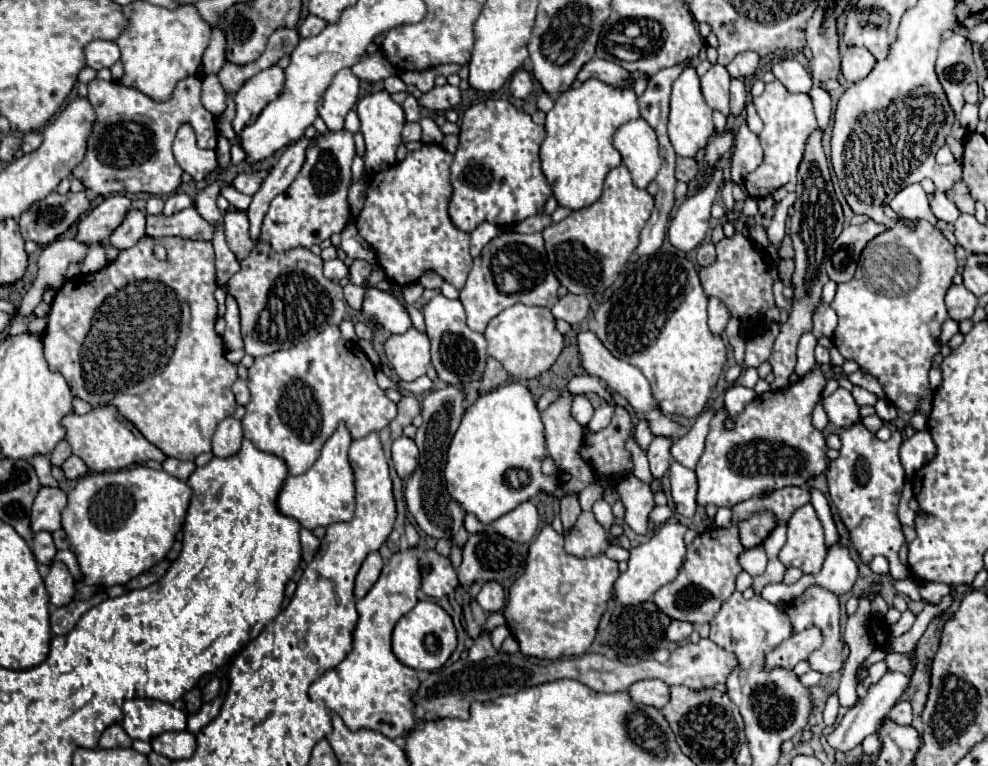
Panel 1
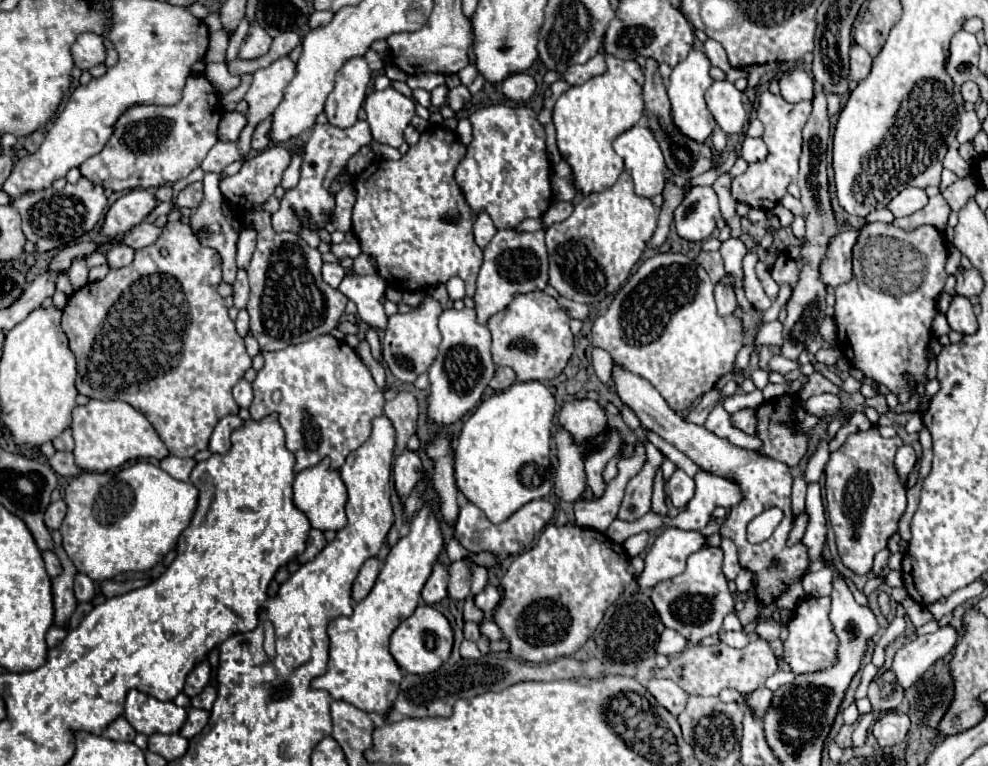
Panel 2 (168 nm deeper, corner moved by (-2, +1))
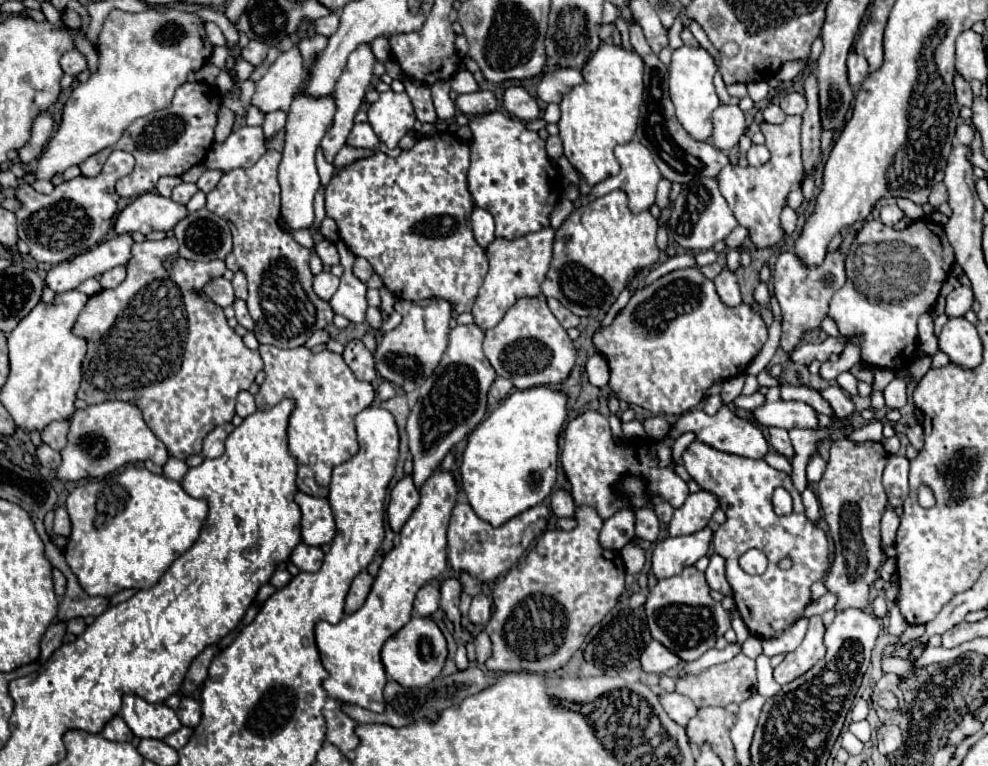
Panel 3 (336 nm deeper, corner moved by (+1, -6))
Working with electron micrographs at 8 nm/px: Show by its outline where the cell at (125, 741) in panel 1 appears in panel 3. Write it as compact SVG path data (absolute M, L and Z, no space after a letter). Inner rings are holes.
M119 715L113 717L113 719L105 725L105 729L101 731L101 735L103 735L105 739L109 739L109 741L119 741L119 743L129 743L129 741L133 739L131 729L125 725L125 721L123 721Z

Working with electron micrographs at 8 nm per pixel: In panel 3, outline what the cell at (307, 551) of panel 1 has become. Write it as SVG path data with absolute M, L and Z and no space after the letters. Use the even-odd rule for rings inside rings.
M299 543L295 547L295 551L291 553L291 559L289 561L299 571L319 571L319 567L323 563L323 551L321 551L321 547L313 547L313 545Z

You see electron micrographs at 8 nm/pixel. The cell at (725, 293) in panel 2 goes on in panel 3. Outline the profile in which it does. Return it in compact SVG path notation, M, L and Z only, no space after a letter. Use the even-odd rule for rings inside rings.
M723 269L713 283L715 283L715 289L717 289L721 301L727 307L741 305L741 293L739 293L739 283L737 283L735 273L731 273L729 269Z

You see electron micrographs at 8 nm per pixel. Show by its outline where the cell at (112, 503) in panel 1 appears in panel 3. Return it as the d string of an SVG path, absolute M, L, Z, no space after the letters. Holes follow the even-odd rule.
M127 467L119 475L75 487L69 493L65 507L71 517L71 535L67 537L65 559L85 593L103 597L111 597L129 587L151 589L169 565L195 543L207 517L207 501L191 497L177 481L153 475L143 467Z

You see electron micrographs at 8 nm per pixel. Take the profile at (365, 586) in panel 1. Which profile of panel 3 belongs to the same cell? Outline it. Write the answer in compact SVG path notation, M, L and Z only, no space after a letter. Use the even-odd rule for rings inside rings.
M361 571L353 583L351 583L351 589L347 593L347 601L345 601L345 613L351 615L355 613L367 599L369 591L371 591L371 585L373 585L373 577L367 573L367 571Z

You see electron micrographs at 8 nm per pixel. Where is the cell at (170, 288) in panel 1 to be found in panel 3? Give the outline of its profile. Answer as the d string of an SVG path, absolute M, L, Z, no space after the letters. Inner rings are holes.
M175 237L135 243L131 249L133 257L127 263L125 281L115 289L101 289L89 297L73 325L73 333L87 341L83 381L77 397L89 405L103 401L127 401L135 405L143 413L151 431L165 443L169 455L185 461L187 457L201 453L203 439L211 429L233 419L237 393L249 389L255 375L263 369L263 361L257 351L243 345L241 337L227 325L223 309L203 291L213 277L223 275L225 263L221 259L201 263L179 257L173 271L165 271L161 261L171 255L173 249L177 249Z

